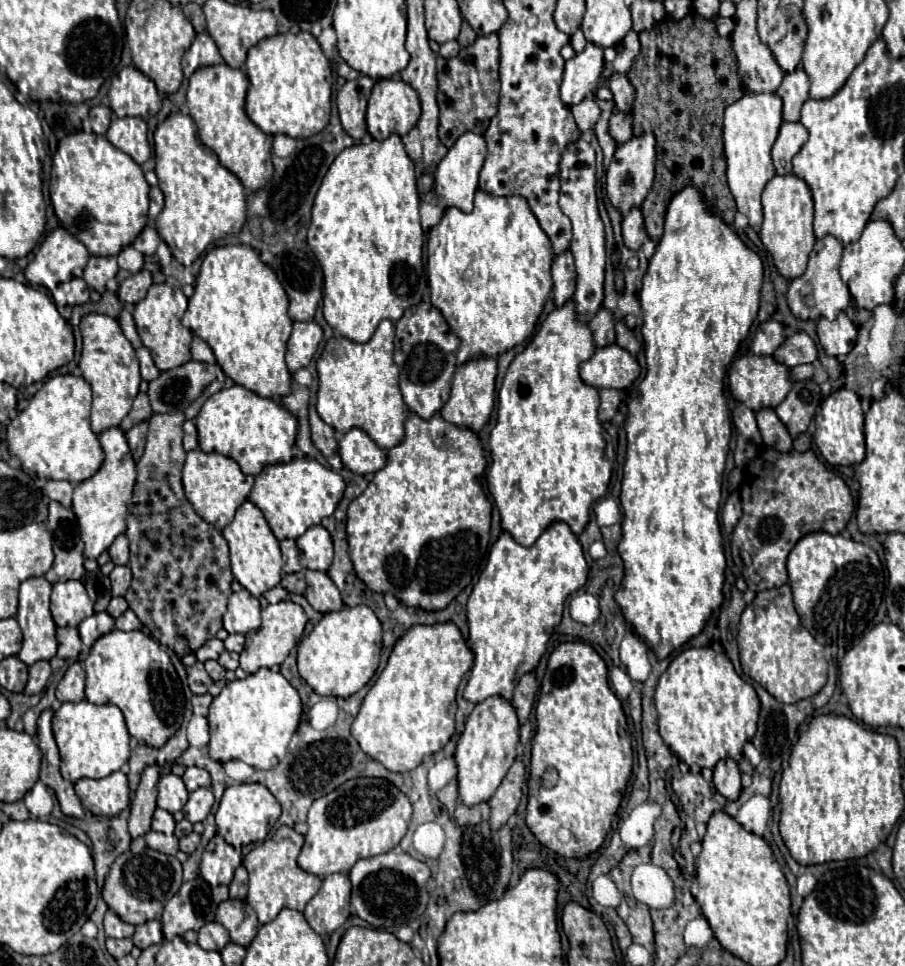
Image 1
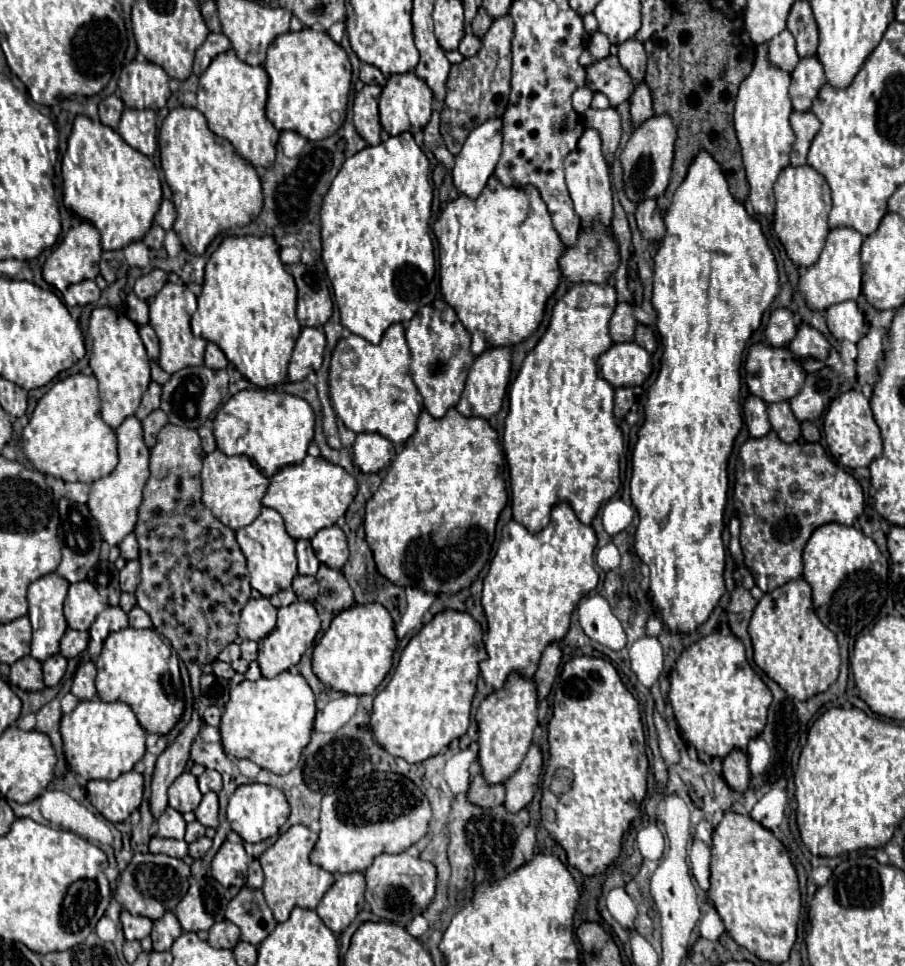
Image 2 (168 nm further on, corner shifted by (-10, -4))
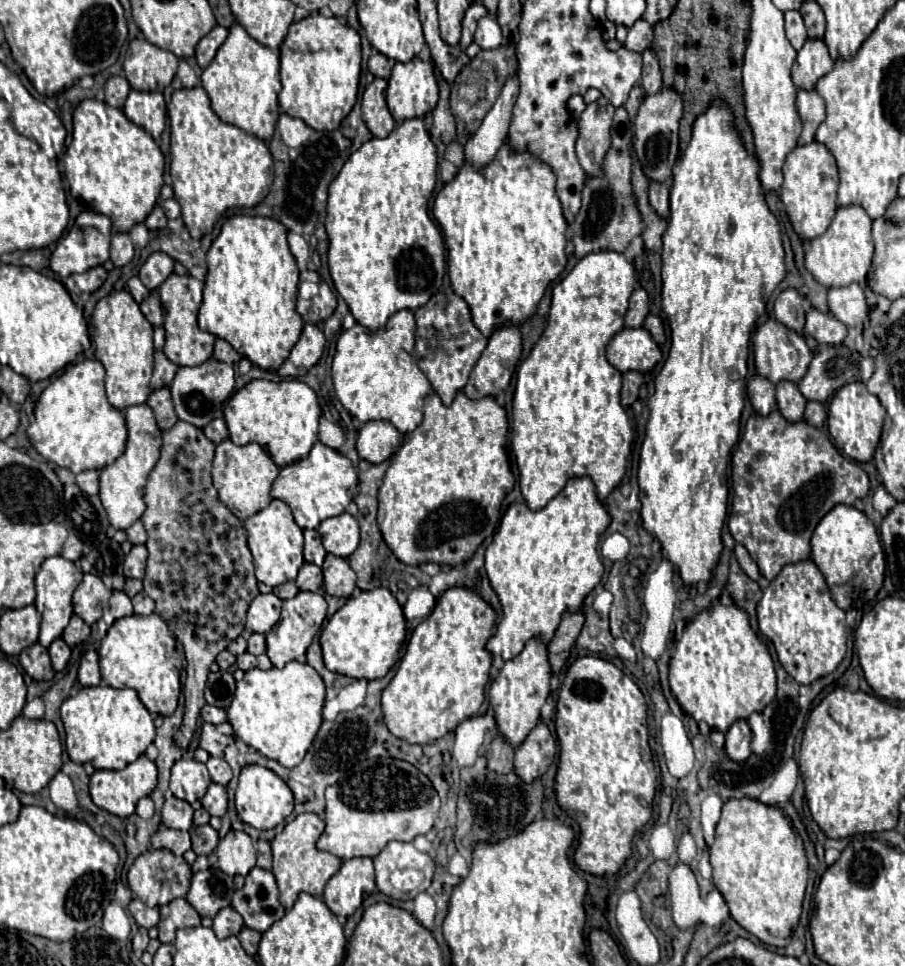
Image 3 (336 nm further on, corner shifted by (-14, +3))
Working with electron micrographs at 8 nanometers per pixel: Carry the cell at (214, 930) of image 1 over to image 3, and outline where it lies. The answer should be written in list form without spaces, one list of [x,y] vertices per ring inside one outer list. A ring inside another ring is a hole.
[[[226,907],[226,909],[220,909],[218,915],[214,917],[214,933],[216,937],[230,937],[230,935],[238,935],[240,929],[244,927],[244,921],[240,917],[238,911],[234,911],[232,907]]]

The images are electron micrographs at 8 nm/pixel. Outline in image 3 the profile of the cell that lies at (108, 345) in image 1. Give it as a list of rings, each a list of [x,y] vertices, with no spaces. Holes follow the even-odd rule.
[[[114,291],[96,303],[91,316],[91,339],[98,359],[106,371],[105,390],[108,401],[124,411],[132,405],[146,403],[150,395],[150,379],[154,365],[152,325],[140,311],[140,305],[128,291]]]

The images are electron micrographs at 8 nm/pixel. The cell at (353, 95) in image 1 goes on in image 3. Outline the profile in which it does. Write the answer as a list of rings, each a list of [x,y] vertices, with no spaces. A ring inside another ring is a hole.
[[[374,79],[362,97],[362,119],[374,137],[388,137],[394,129],[394,119],[386,105],[386,79]]]

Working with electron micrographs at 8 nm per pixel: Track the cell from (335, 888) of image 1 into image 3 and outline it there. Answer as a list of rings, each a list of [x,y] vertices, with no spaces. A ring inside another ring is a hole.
[[[354,857],[342,863],[340,871],[324,887],[324,903],[334,915],[346,919],[374,891],[374,865],[370,857]]]

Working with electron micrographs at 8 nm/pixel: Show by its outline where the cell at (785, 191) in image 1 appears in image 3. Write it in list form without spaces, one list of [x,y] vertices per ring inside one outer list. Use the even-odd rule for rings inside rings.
[[[812,141],[808,145],[798,145],[788,153],[782,171],[784,171],[784,183],[780,189],[780,197],[784,201],[794,231],[800,235],[800,239],[820,237],[828,229],[838,209],[836,205],[838,167],[832,153],[828,151],[826,145],[818,141]]]

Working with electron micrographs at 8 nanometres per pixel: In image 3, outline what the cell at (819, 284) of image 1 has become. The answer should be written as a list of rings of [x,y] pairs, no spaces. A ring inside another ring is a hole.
[[[860,205],[838,207],[830,227],[824,235],[810,241],[810,251],[806,253],[806,269],[816,277],[818,283],[826,287],[860,283],[866,285],[866,273],[874,255],[872,243],[872,219]]]

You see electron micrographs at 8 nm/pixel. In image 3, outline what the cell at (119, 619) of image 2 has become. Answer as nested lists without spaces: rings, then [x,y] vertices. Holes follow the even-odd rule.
[[[112,591],[112,597],[108,599],[106,607],[104,607],[104,621],[108,625],[112,625],[116,619],[120,617],[128,617],[132,615],[132,601],[124,591]]]

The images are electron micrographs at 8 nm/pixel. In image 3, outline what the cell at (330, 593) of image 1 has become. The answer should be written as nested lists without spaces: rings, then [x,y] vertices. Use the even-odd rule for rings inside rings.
[[[326,555],[324,565],[324,589],[334,597],[350,597],[356,587],[356,573],[350,569],[344,557]]]

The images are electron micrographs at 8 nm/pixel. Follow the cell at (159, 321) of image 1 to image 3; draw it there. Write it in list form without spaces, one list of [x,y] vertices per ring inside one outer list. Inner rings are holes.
[[[172,273],[160,287],[160,301],[162,301],[162,309],[164,309],[164,329],[166,329],[166,345],[164,345],[164,353],[166,357],[176,363],[176,365],[200,365],[206,359],[212,357],[212,349],[214,349],[214,335],[212,333],[204,333],[198,327],[196,315],[198,315],[198,307],[202,303],[202,289],[204,283],[194,279],[192,275],[176,275]]]

